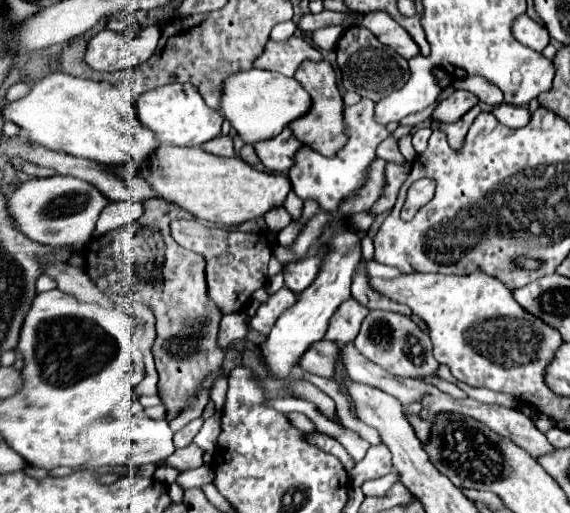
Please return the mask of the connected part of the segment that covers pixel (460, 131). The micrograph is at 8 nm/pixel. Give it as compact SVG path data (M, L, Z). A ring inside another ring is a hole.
M474 106L472 110L468 110L460 120L448 124L448 122L438 122L438 120L432 120L432 130L442 130L446 136L448 136L448 142L452 142L452 148L460 148L462 146L462 140L470 128L470 124L474 122L474 118L480 114L480 106Z

